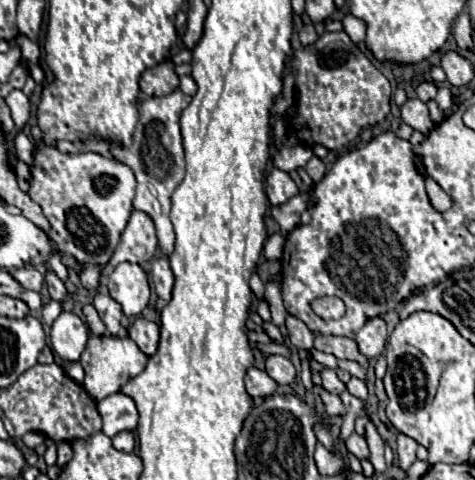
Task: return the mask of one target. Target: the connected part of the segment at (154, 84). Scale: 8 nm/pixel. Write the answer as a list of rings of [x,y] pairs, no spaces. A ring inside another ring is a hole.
[[[166,60],[150,70],[146,70],[140,78],[140,90],[148,96],[166,96],[178,88],[178,74],[174,70],[174,62]]]

